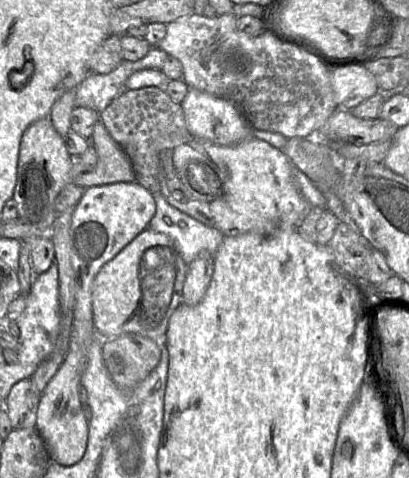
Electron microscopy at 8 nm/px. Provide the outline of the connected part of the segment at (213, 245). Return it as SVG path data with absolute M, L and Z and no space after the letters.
M155 193L153 197L156 212L149 222L148 229L169 236L187 264L191 263L201 251L215 255L225 237L219 230L172 206L161 193Z

